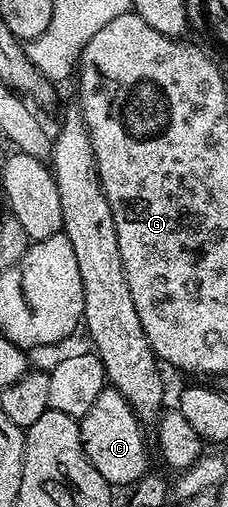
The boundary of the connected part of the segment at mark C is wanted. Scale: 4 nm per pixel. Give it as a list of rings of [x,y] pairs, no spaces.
[[[106,386],[94,406],[86,410],[84,416],[79,417],[80,437],[82,438],[82,450],[86,450],[86,458],[106,478],[106,482],[113,486],[129,484],[135,486],[149,475],[148,448],[144,445],[144,432],[142,422],[134,414],[130,402],[114,387]]]

